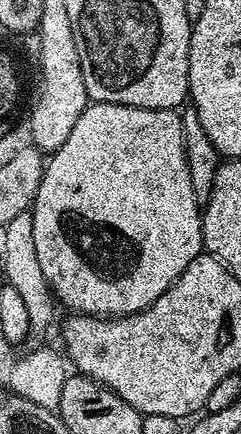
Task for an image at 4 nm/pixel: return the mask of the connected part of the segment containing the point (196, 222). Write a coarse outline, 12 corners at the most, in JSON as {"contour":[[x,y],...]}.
{"contour":[[93,102],[35,252],[73,312],[146,310],[203,253],[180,113]]}

